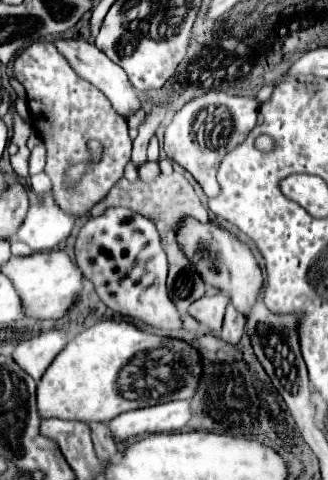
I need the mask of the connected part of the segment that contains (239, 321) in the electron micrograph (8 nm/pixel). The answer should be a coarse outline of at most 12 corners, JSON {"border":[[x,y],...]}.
{"border":[[229,303],[221,339],[235,345],[243,335],[245,317]]}

